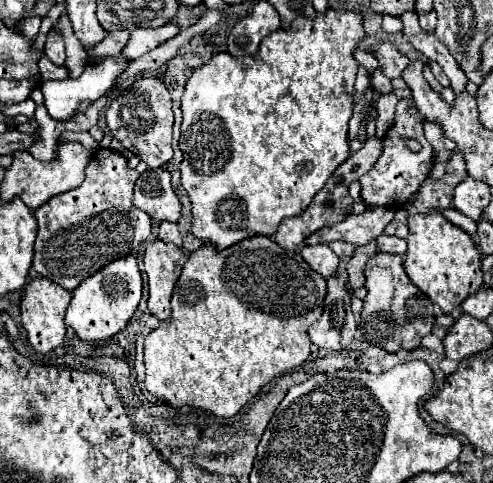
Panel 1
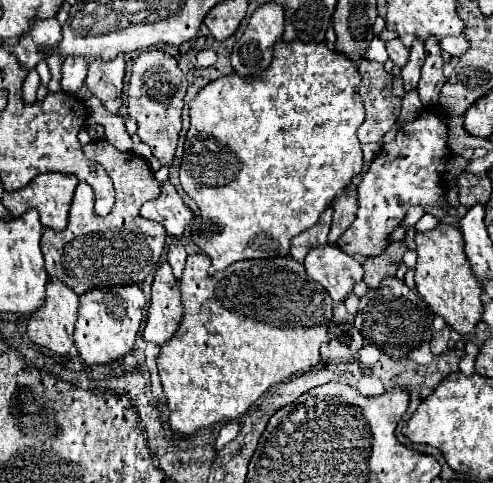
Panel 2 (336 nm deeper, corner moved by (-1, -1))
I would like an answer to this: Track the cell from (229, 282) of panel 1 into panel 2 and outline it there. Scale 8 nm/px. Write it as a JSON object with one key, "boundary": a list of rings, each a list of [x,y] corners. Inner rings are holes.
{"boundary":[[[189,255],[187,257],[187,265],[183,269],[183,277],[179,281],[179,289],[181,289],[181,297],[183,297],[183,321],[173,337],[173,341],[169,341],[167,345],[161,347],[161,353],[157,357],[157,365],[159,365],[159,375],[161,375],[161,385],[163,385],[163,393],[167,397],[167,407],[171,411],[171,427],[177,433],[183,435],[193,435],[195,431],[203,429],[203,427],[211,427],[223,421],[231,421],[237,419],[239,415],[243,415],[271,385],[281,383],[283,379],[291,379],[293,375],[303,375],[307,369],[315,367],[319,363],[319,347],[327,341],[327,325],[333,317],[333,301],[329,297],[329,293],[315,281],[309,281],[303,263],[295,261],[295,259],[287,259],[287,257],[277,257],[277,259],[247,259],[247,261],[237,261],[233,265],[229,265],[223,271],[217,271],[213,275],[209,275],[209,257],[207,255]]]}

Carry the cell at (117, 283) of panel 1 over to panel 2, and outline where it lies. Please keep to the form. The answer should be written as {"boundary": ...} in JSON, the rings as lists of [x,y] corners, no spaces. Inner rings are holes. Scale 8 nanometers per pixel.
{"boundary":[[[137,285],[93,289],[79,297],[79,319],[75,323],[75,347],[87,365],[105,365],[125,357],[135,343],[147,301]]]}

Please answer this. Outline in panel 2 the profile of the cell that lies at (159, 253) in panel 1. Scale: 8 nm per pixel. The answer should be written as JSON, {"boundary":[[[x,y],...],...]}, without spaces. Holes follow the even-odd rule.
{"boundary":[[[163,263],[155,273],[153,297],[143,339],[159,347],[165,345],[177,331],[181,317],[183,317],[183,305],[179,295],[179,283],[171,273],[171,265]]]}

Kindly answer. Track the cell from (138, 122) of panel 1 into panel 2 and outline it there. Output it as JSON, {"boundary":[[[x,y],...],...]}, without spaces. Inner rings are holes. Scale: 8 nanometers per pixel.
{"boundary":[[[151,49],[143,51],[135,63],[131,73],[131,87],[129,87],[129,115],[139,123],[139,137],[147,143],[153,155],[159,159],[161,165],[171,165],[177,149],[177,139],[181,131],[181,111],[183,111],[183,97],[187,93],[187,77],[181,71],[177,59],[165,51]]]}

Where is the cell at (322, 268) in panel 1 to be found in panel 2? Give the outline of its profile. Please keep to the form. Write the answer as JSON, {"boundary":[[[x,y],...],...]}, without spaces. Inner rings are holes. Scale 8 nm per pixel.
{"boundary":[[[331,245],[311,249],[303,265],[309,279],[321,283],[335,303],[345,301],[353,285],[363,279],[361,263]]]}

